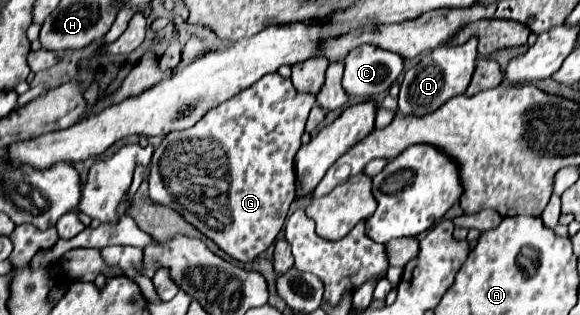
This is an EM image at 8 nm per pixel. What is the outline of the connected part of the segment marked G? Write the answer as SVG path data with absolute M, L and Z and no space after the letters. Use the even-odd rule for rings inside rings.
M268 73L192 129L166 135L152 155L152 201L178 211L232 259L256 259L274 243L296 197L294 157L314 103L314 95L298 93L290 79Z

